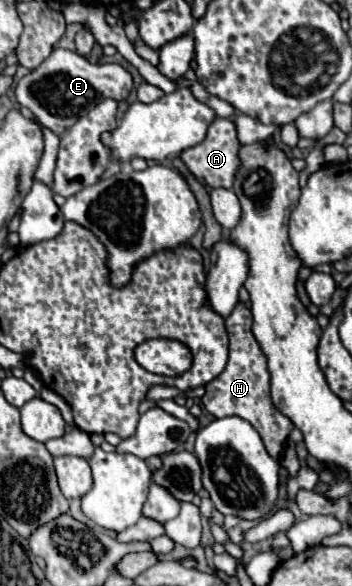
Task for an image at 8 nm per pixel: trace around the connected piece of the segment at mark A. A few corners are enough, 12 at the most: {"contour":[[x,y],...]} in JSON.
{"contour":[[231,119],[179,159],[207,187],[231,189],[239,141]]}

